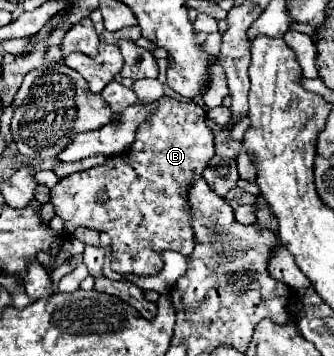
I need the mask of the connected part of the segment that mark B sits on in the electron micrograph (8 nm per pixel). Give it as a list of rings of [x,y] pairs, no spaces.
[[[160,97],[158,109],[150,117],[148,125],[136,129],[136,139],[132,149],[122,155],[108,159],[104,165],[72,173],[66,179],[60,179],[50,189],[50,201],[56,213],[64,219],[64,232],[71,235],[76,227],[90,227],[96,231],[108,233],[112,239],[112,271],[134,273],[134,275],[154,275],[163,268],[160,251],[172,249],[182,255],[194,251],[194,229],[190,225],[192,211],[188,205],[188,189],[194,177],[204,173],[208,161],[214,157],[214,133],[206,125],[206,111],[192,99],[172,99]]]

